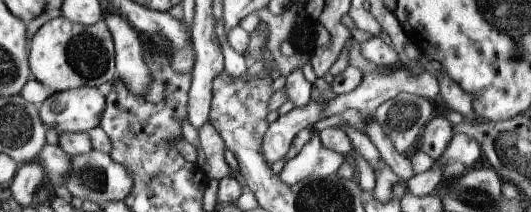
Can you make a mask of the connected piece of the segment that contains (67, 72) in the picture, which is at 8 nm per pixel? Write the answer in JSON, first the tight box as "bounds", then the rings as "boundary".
{"bounds":[28,17,116,93],"boundary":[[[65,17],[48,20],[28,43],[28,63],[32,78],[54,93],[112,82],[116,76],[116,52],[106,21],[85,26]]]}

